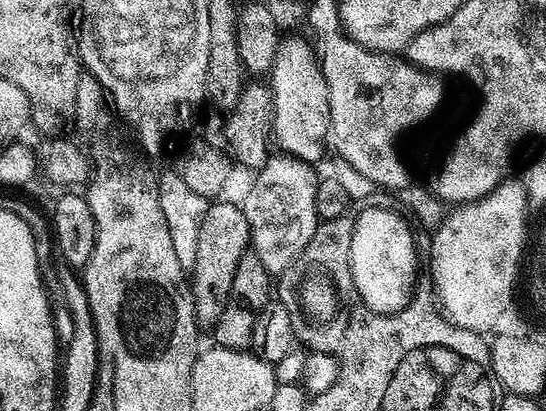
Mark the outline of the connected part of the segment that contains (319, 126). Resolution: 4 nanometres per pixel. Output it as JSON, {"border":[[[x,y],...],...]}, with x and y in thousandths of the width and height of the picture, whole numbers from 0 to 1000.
{"border":[[[518,95],[502,146],[498,221],[502,226],[500,338],[518,372],[579,401],[599,377],[604,328],[604,221],[586,170],[575,119],[559,95]]]}

